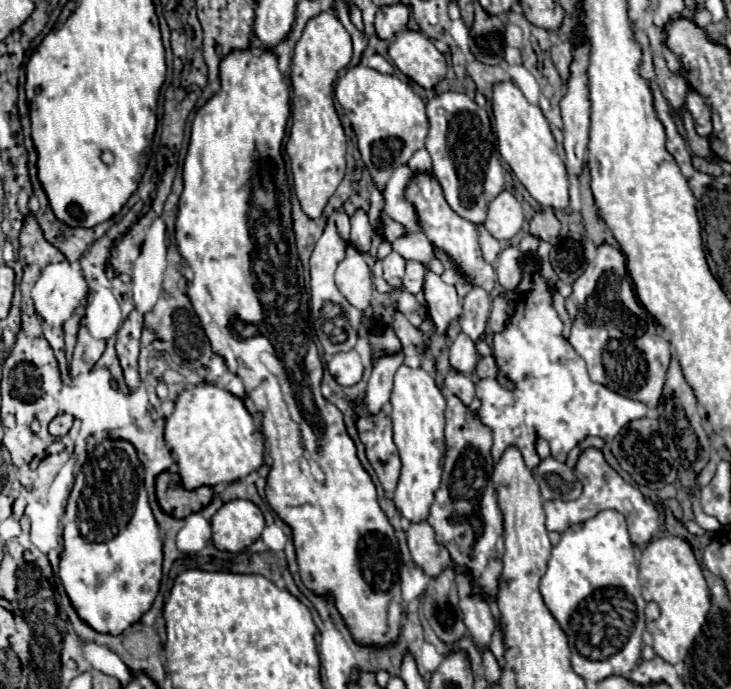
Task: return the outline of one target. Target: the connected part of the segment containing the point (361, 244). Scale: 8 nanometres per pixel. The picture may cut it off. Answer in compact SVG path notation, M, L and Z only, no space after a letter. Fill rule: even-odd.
M360 208L350 216L350 244L358 252L368 252L370 250L370 240L372 240L372 224L368 220L368 214Z

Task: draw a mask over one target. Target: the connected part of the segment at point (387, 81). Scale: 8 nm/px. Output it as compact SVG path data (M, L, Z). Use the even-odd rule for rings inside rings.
M354 66L338 80L336 98L352 122L358 138L358 150L372 182L380 192L384 192L392 172L406 164L416 150L424 148L428 118L422 98L398 76L386 76L366 66Z

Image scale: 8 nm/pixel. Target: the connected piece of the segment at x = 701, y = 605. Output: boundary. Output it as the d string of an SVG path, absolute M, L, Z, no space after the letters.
M668 536L650 542L640 560L640 584L644 600L654 600L660 606L660 618L648 624L654 652L670 664L678 664L688 654L694 638L701 632L710 610L708 586L698 560L686 540Z

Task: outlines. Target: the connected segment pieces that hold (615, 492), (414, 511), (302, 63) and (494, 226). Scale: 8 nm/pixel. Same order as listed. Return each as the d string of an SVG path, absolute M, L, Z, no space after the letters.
M586 448L576 466L574 466L574 476L582 482L582 494L576 500L546 500L544 502L544 512L546 512L546 530L556 530L556 532L564 532L568 530L572 524L582 524L584 520L590 520L592 516L596 516L602 510L616 510L620 514L624 514L626 518L630 518L630 538L632 544L636 546L646 546L660 530L662 522L660 522L660 514L658 508L644 498L644 494L634 488L632 484L626 484L622 480L622 476L608 466L608 462L604 460L602 452L598 448Z
M402 364L394 376L394 388L390 398L390 418L394 424L394 444L400 452L402 474L394 492L394 504L400 516L410 522L424 522L430 516L434 492L440 486L446 440L444 440L444 408L446 400L436 386L434 378L422 368L408 368Z
M334 12L308 20L292 58L292 128L286 156L294 174L294 192L308 218L318 218L346 172L347 141L334 108L334 78L352 58L352 40Z
M502 190L488 208L488 218L484 222L486 230L496 240L512 240L524 224L524 214L520 202L514 198L512 192Z

